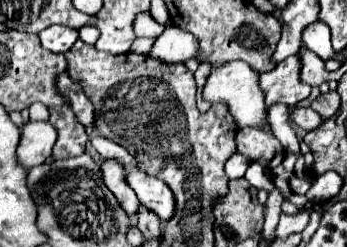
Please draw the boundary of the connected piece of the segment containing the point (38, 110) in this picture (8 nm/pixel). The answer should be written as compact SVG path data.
M40 102L33 103L29 107L30 121L48 121L50 118L49 110Z

